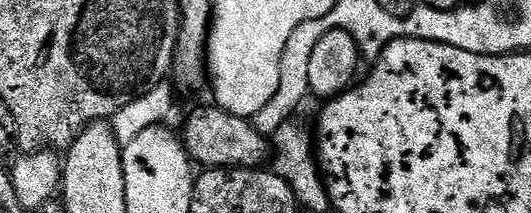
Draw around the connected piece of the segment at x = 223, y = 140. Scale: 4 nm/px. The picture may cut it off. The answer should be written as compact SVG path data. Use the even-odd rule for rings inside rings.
M198 108L186 120L186 125L180 131L180 139L187 156L195 165L202 164L207 168L257 168L267 163L267 137L261 136L256 126L247 117L225 112L222 108Z

